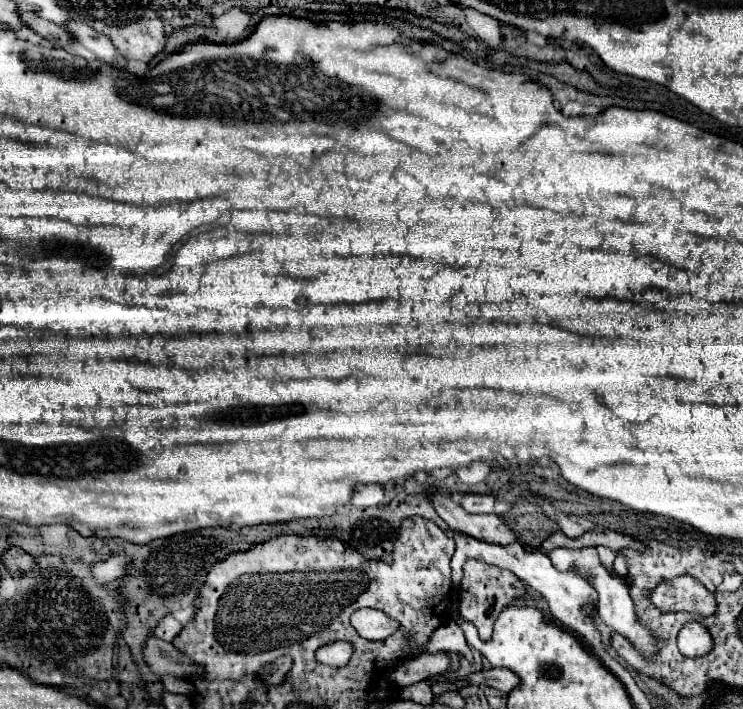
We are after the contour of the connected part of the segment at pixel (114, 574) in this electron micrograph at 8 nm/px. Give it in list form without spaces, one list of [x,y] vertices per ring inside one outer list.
[[[114,555],[106,561],[98,561],[92,565],[92,578],[96,583],[108,583],[108,581],[114,581],[118,579],[120,575],[126,573],[126,557],[120,557],[120,555]]]

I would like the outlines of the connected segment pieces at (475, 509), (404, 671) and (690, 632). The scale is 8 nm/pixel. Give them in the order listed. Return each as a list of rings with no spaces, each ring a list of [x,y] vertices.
[[[462,495],[460,505],[468,513],[494,513],[494,497],[492,495]]]
[[[424,653],[420,657],[410,657],[396,667],[392,673],[392,681],[398,687],[414,685],[428,677],[444,677],[450,671],[450,655],[448,653]]]
[[[688,623],[682,627],[678,635],[678,649],[686,657],[706,655],[712,647],[712,637],[708,635],[708,629],[700,623]]]

